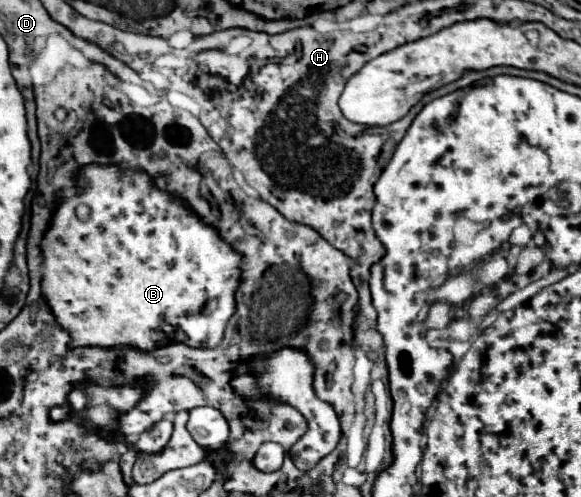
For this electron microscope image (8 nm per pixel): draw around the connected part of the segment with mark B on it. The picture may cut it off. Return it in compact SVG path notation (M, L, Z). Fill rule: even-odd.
M83 167L81 171L81 191L63 197L49 231L45 233L41 241L41 257L43 257L43 297L47 299L55 319L71 333L71 347L103 347L121 346L126 340L133 340L133 345L149 351L157 343L163 343L163 337L157 333L159 325L163 325L163 331L171 341L181 341L189 347L201 347L201 349L213 349L221 343L224 337L224 329L233 315L235 299L233 293L239 287L239 255L231 251L231 247L217 235L213 227L203 225L179 199L171 199L167 193L153 187L153 183L143 173L133 171L119 171L119 167Z

